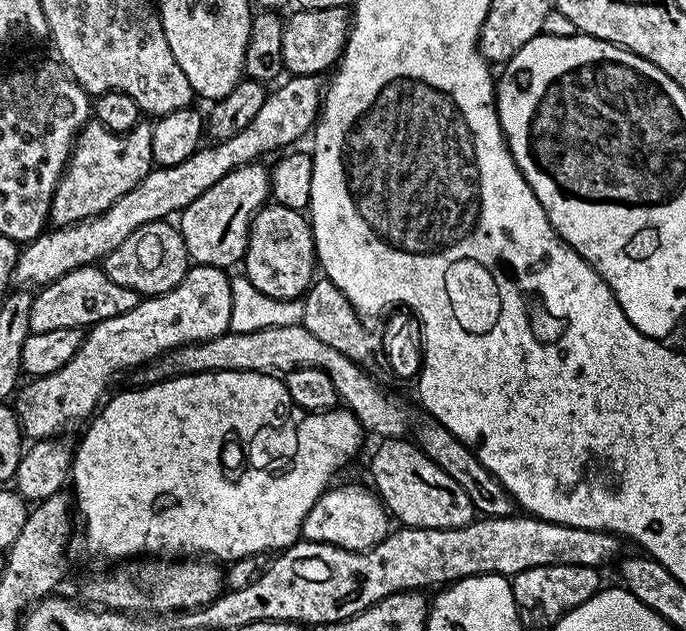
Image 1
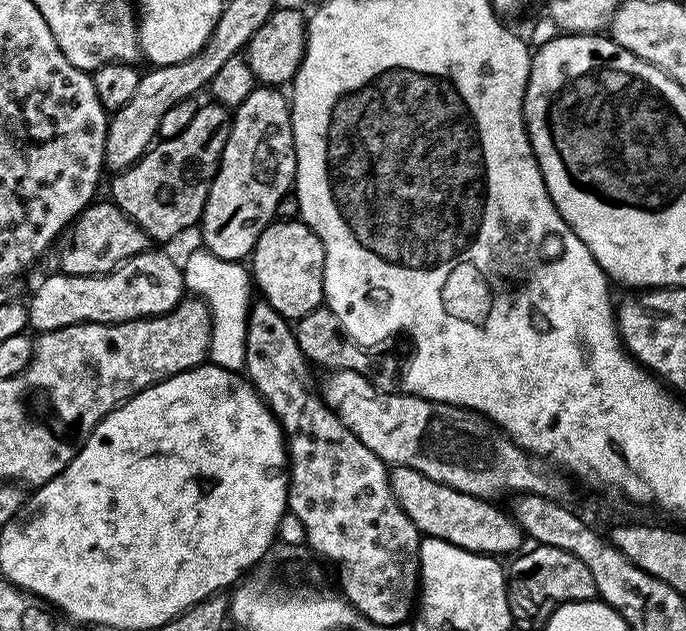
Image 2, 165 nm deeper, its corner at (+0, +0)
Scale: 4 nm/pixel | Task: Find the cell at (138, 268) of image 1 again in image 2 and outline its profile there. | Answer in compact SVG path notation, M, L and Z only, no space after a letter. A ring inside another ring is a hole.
M93 202L72 221L59 237L59 271L65 276L101 276L134 254L149 251L148 235L114 203Z

